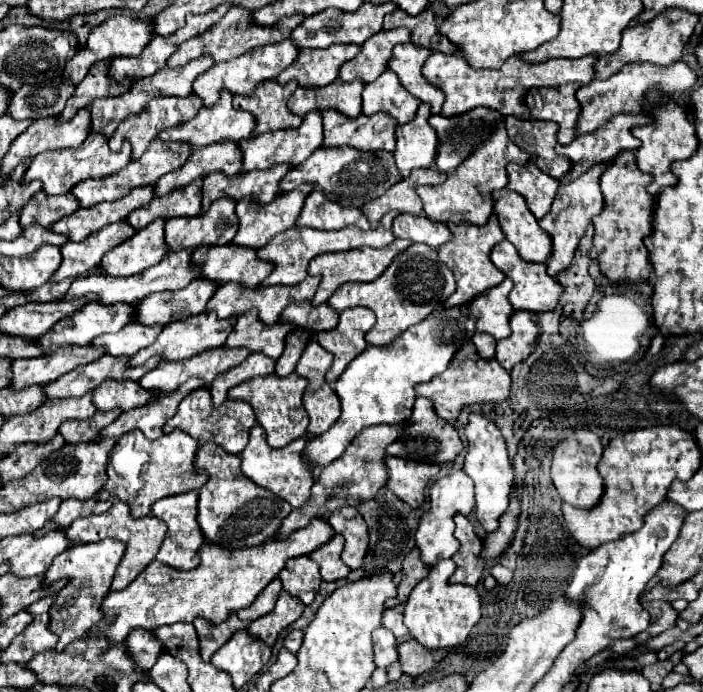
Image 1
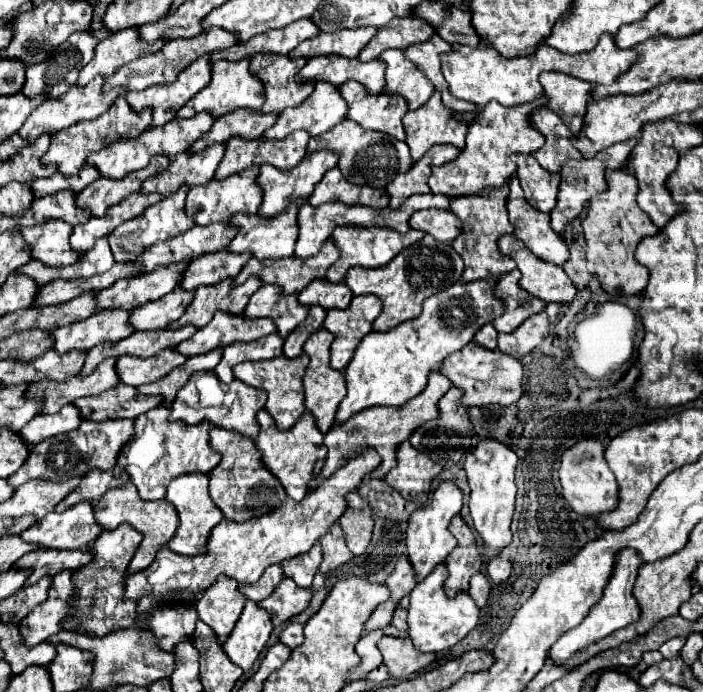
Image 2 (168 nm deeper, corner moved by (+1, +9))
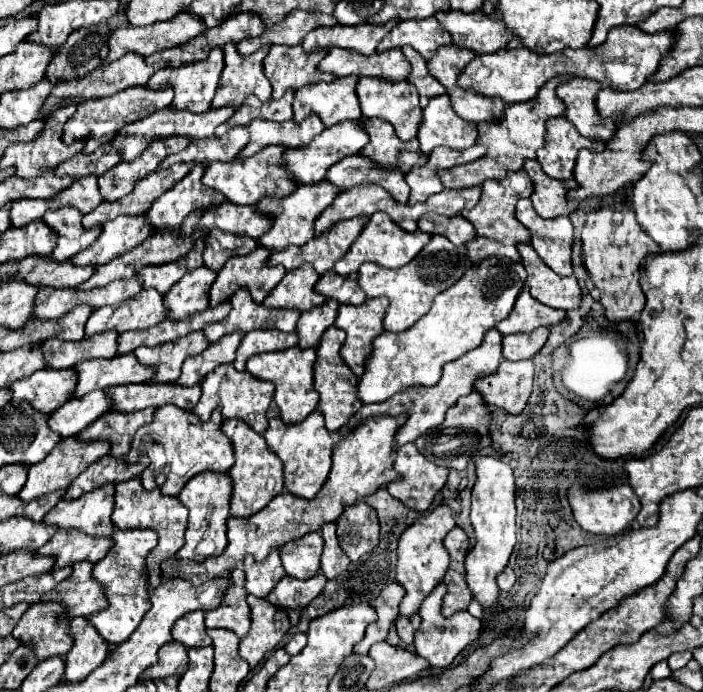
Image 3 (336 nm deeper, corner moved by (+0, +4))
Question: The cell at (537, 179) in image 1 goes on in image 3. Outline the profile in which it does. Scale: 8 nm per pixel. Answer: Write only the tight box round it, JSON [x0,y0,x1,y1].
[523,160,579,218]

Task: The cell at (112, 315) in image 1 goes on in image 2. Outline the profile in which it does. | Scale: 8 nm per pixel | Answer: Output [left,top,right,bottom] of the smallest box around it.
[96,267,184,311]

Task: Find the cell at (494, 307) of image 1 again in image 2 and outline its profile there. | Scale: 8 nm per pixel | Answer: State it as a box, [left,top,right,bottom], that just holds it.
[492,269,546,333]

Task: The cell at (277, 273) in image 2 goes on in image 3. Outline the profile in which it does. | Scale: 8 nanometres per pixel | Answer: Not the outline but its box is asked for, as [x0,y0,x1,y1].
[269,216,369,274]

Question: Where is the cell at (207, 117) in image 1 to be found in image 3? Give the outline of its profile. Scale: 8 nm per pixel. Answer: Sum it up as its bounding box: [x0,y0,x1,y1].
[213,44,273,108]

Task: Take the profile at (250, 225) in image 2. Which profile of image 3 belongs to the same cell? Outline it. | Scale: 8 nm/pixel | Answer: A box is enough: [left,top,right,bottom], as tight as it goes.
[257,180,341,252]

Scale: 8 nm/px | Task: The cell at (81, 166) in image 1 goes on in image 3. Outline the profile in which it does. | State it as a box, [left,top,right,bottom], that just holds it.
[63,86,173,152]

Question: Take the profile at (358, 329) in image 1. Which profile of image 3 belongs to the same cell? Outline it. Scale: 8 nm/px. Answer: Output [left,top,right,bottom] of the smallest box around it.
[335,298,389,376]

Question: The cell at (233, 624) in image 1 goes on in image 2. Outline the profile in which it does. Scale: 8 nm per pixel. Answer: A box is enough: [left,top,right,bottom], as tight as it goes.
[196,577,244,643]

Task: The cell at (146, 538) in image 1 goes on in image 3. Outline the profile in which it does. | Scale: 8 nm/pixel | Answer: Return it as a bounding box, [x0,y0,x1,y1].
[113,478,189,588]

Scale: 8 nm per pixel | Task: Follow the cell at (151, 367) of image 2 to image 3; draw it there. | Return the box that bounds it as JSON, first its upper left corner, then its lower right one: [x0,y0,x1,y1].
[135,330,209,382]

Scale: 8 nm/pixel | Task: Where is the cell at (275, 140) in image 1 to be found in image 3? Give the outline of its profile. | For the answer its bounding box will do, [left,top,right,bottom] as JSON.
[293,76,363,128]

